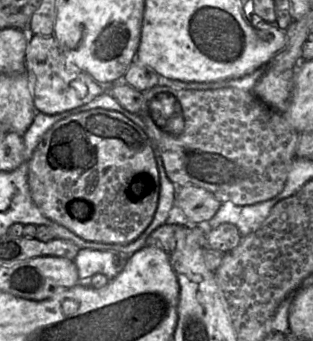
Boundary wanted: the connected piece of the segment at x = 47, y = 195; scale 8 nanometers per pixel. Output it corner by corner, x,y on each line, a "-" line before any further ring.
92,109
56,122
36,147
28,170
31,197
40,211
87,241
128,244
139,238
154,218
159,200
160,178
146,134
123,114

